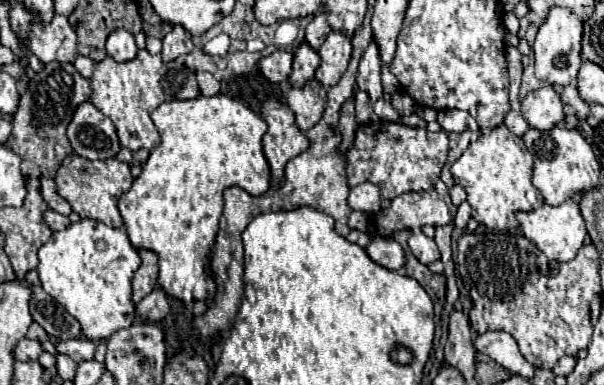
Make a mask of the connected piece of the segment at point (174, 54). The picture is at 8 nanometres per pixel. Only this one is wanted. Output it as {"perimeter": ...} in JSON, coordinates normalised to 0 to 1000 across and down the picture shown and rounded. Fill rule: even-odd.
{"perimeter":[[[288,68],[275,94],[272,94],[272,125],[268,125],[268,161],[281,161],[291,156],[295,145],[315,140],[318,135],[318,104],[311,99],[308,78],[301,68]]]}

